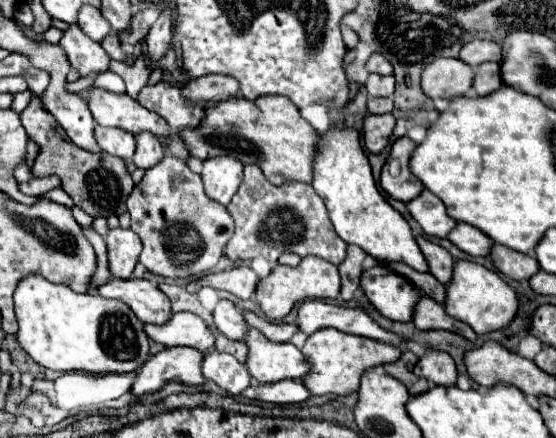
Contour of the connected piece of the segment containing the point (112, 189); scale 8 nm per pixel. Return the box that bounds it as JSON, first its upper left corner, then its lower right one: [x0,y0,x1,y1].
[21,96,133,218]

